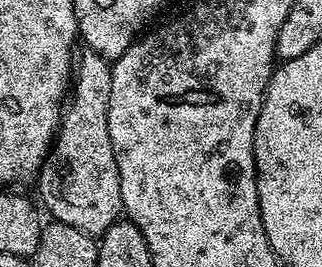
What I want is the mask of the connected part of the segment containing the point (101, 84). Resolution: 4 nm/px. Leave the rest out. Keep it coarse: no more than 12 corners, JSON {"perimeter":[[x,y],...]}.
{"perimeter":[[77,61],[37,173],[41,207],[98,238],[123,215],[111,65]]}

